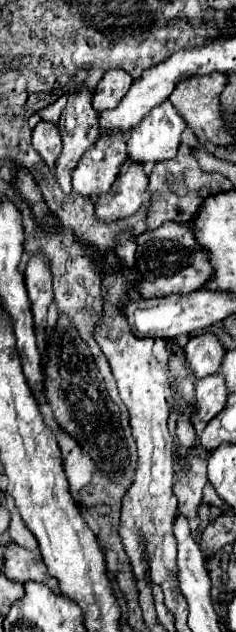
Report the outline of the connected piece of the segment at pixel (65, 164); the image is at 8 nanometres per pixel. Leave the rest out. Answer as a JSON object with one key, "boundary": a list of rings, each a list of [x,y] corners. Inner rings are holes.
{"boundary":[[[81,87],[79,91],[71,93],[69,99],[67,99],[67,105],[61,113],[61,119],[59,119],[59,133],[61,133],[61,139],[63,139],[63,151],[55,163],[55,179],[61,187],[63,193],[71,193],[71,171],[75,169],[77,161],[83,157],[83,153],[95,145],[95,141],[99,139],[99,127],[97,127],[97,117],[99,113],[91,107],[91,91],[87,87]]]}

